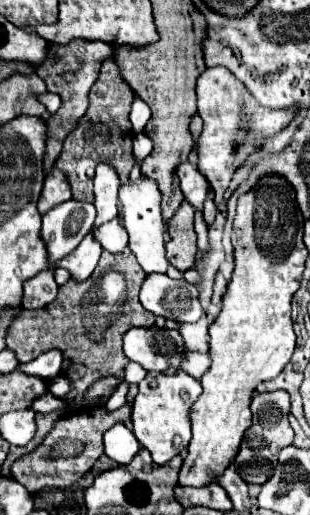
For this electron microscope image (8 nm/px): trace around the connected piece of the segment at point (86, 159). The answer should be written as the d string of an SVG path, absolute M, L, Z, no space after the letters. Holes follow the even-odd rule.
M106 74L104 82L98 80L92 90L90 90L90 106L86 116L80 120L78 128L66 138L64 142L64 150L60 154L60 158L56 160L56 168L64 170L64 174L68 176L68 182L72 186L72 196L74 200L82 200L82 202L94 202L94 186L92 186L92 178L94 178L94 168L100 162L110 164L112 168L116 168L116 174L120 176L120 184L128 182L128 174L134 166L134 154L132 154L132 124L128 120L130 114L130 106L134 100L134 90L130 88L128 82L118 80L114 82L114 74ZM86 122L90 124L104 124L110 134L86 134Z

